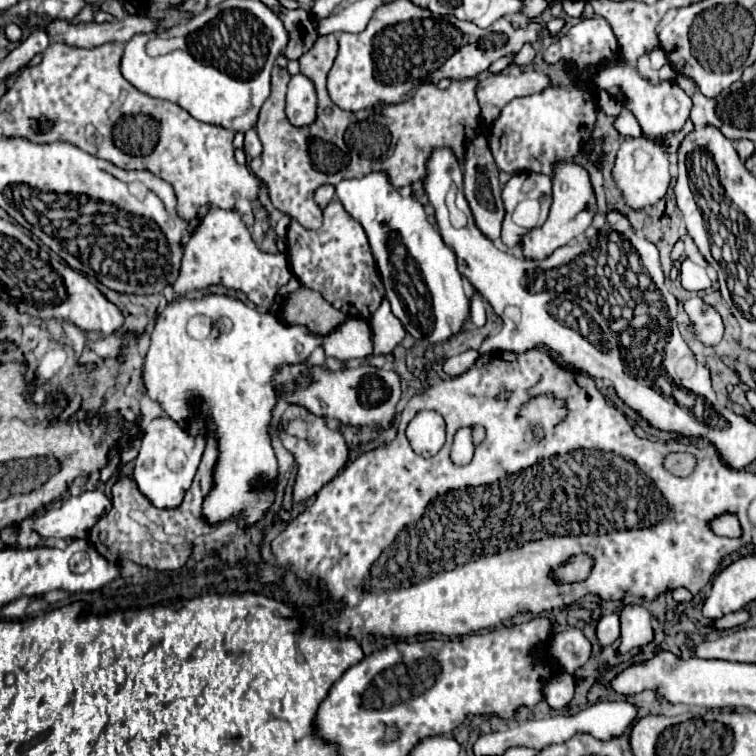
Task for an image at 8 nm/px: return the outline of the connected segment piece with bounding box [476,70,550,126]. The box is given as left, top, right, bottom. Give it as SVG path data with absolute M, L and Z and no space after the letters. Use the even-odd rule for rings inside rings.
M520 70L520 72L500 72L490 74L488 78L478 82L476 94L482 108L482 122L490 126L494 116L518 96L528 96L534 92L542 92L550 86L550 78L536 70Z

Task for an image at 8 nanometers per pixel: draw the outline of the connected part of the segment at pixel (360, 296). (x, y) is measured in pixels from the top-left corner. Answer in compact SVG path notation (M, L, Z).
M334 198L324 210L324 222L318 230L306 230L292 218L286 234L288 258L294 276L310 290L320 292L334 308L346 316L370 320L384 298L382 280L362 224L358 224Z

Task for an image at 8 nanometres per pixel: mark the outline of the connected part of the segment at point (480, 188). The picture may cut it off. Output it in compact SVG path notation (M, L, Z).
M478 136L468 144L466 150L466 164L464 164L464 194L466 200L470 204L470 210L474 214L476 226L490 238L490 240L498 240L500 238L500 224L502 224L505 209L501 198L502 185L498 179L498 166L492 158L490 146L486 136Z

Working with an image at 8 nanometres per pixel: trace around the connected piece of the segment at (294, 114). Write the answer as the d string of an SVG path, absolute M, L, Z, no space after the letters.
M296 74L288 84L286 116L294 126L306 126L316 116L316 90L308 76Z

